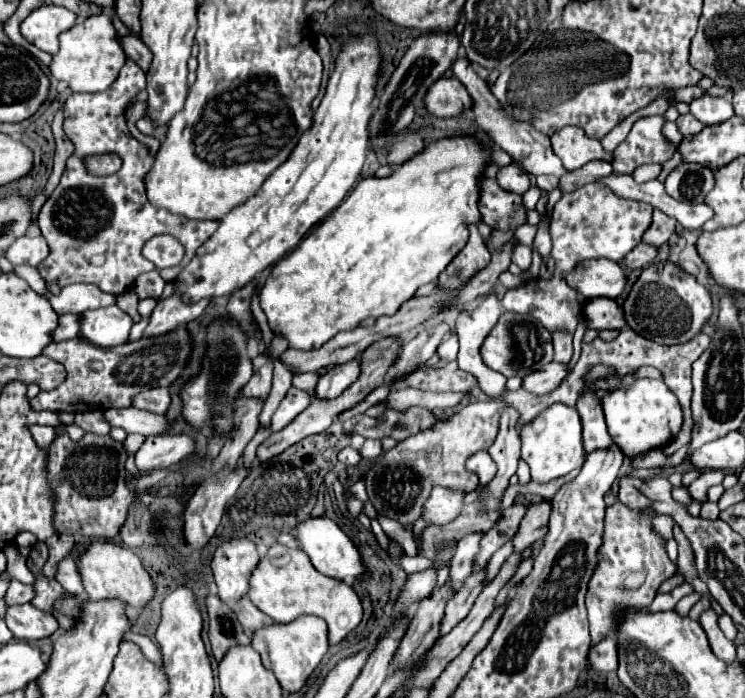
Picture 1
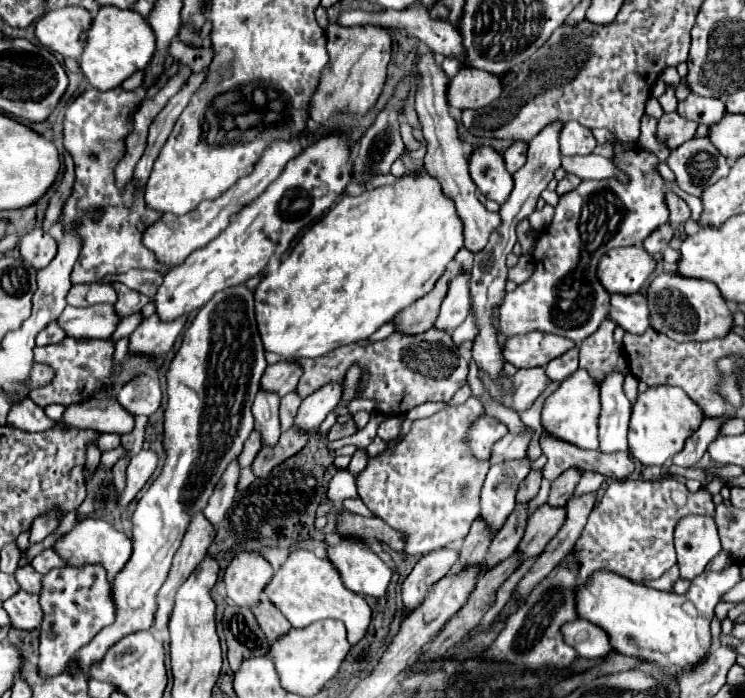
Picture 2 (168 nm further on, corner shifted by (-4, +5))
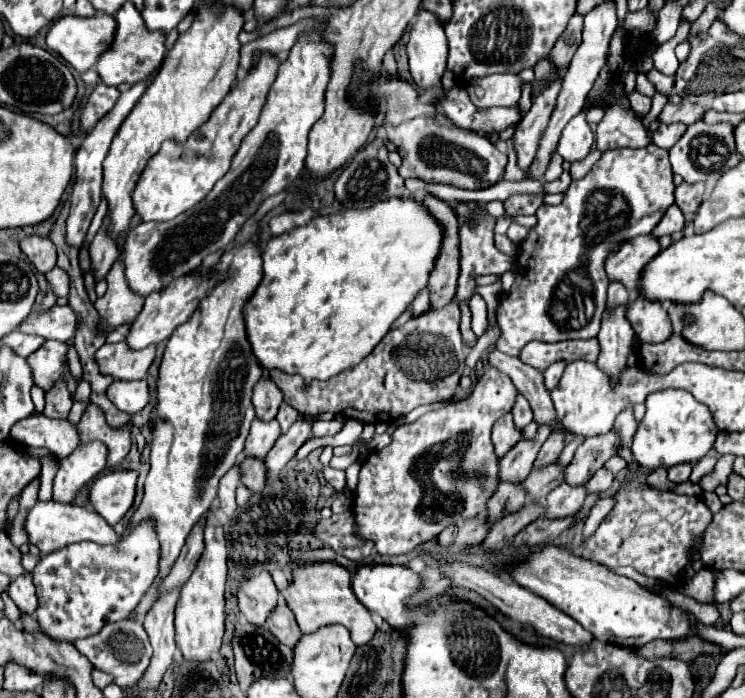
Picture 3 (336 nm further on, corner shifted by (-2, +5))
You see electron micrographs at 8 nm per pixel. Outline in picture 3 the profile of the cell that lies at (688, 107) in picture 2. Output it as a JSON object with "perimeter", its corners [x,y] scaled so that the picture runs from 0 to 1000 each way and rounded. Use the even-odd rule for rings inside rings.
{"perimeter":[[[915,143],[913,149],[902,149],[897,146],[891,152],[891,158],[886,160],[886,175],[915,175],[915,178],[932,178],[945,172],[945,163],[953,155],[945,149],[932,149],[926,143]]]}

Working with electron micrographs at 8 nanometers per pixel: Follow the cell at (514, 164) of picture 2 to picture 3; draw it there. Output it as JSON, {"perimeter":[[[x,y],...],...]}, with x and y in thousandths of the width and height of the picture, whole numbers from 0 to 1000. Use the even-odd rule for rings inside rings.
{"perimeter":[[[754,115],[741,117],[738,126],[733,126],[725,138],[719,138],[714,146],[714,155],[693,181],[693,189],[687,195],[687,206],[693,215],[695,241],[706,244],[717,229],[725,189],[730,186],[730,178],[736,178],[736,166],[741,163],[741,155],[746,149],[746,138],[752,132],[752,120],[754,120]]]}

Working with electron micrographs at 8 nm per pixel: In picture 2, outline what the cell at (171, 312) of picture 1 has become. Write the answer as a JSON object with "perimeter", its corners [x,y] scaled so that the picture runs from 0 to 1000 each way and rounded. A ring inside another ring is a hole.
{"perimeter":[[[204,450],[201,456],[191,458],[191,464],[174,479],[172,507],[188,507],[188,510],[204,510],[204,513],[220,510],[231,499],[247,461],[250,461],[250,453],[234,461],[215,461],[212,453]]]}

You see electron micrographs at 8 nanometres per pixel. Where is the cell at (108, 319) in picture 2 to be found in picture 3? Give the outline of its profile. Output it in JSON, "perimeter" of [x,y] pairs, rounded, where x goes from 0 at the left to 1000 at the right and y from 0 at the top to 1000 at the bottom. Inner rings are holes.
{"perimeter":[[[75,438],[70,441],[70,447],[62,447],[56,453],[38,453],[30,464],[27,464],[27,476],[38,476],[38,479],[54,479],[62,487],[81,487],[81,490],[91,490],[99,487],[102,473],[105,473],[105,461],[107,456],[102,453],[102,447],[94,438]]]}

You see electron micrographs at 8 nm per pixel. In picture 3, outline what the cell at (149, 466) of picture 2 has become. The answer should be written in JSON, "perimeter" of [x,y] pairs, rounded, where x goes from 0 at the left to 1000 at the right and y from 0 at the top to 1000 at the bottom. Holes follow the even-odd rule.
{"perimeter":[[[169,670],[134,682],[121,699],[123,728],[145,751],[150,754],[158,751],[180,719],[183,688],[185,688],[185,676]]]}

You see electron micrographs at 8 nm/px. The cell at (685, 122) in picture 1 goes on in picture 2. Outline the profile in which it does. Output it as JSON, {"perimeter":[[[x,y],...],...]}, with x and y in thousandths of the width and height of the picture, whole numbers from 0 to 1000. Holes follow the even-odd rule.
{"perimeter":[[[899,160],[883,172],[883,201],[889,201],[889,206],[905,215],[921,201],[926,201],[934,192],[934,183],[937,178],[910,166],[907,160]]]}

